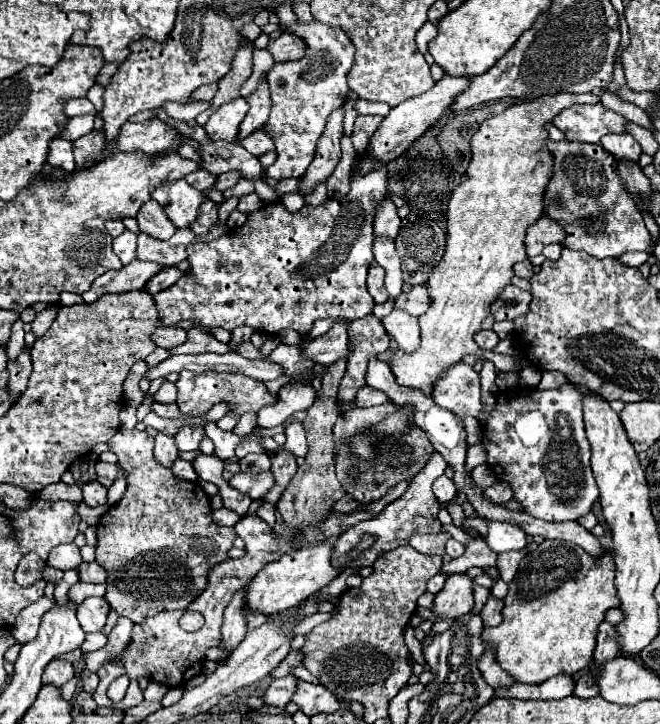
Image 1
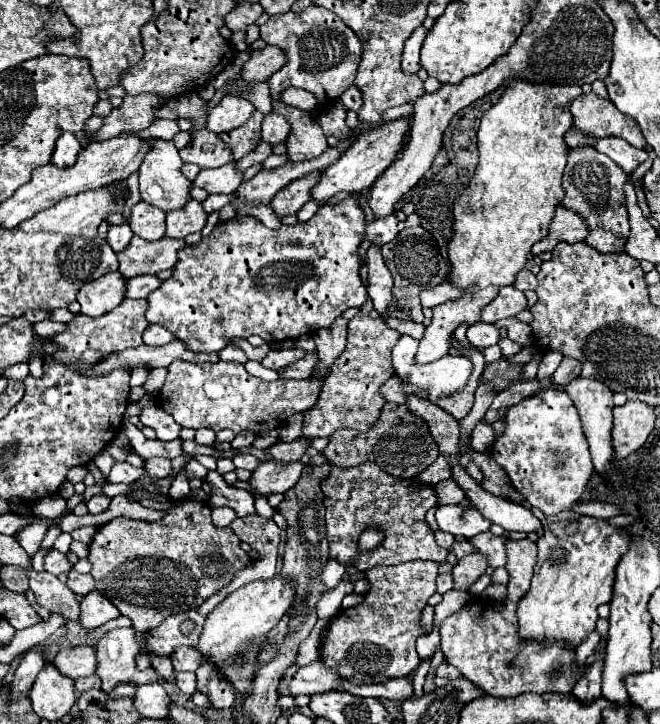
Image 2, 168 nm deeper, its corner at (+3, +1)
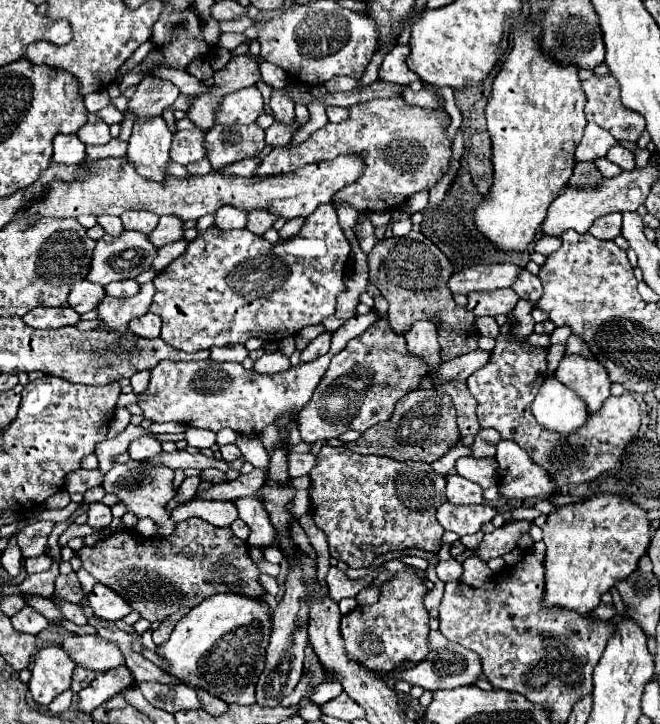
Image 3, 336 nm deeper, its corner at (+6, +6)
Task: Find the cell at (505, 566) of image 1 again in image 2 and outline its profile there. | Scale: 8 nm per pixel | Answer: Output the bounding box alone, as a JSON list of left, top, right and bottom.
[440,538,584,698]

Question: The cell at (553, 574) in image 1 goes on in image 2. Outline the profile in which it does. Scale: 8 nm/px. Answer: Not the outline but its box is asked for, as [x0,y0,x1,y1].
[516,508,630,650]

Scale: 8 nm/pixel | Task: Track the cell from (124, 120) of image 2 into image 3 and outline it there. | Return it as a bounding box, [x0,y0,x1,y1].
[125,75,179,117]

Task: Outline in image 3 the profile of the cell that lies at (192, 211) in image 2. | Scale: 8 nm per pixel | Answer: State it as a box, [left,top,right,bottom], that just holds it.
[149,215,183,247]

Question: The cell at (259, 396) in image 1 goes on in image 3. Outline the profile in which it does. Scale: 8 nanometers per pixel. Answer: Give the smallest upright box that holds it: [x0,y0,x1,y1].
[137,313,375,435]

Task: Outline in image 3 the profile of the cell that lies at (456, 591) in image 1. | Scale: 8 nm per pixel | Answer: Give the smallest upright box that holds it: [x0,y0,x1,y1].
[475,519,531,561]

